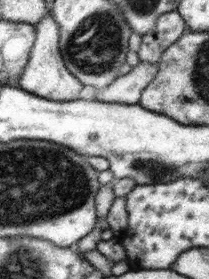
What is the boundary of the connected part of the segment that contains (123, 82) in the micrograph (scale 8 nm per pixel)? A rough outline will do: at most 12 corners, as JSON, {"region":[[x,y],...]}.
{"region":[[140,61],[98,89],[94,99],[139,104],[157,75],[157,63]]}

